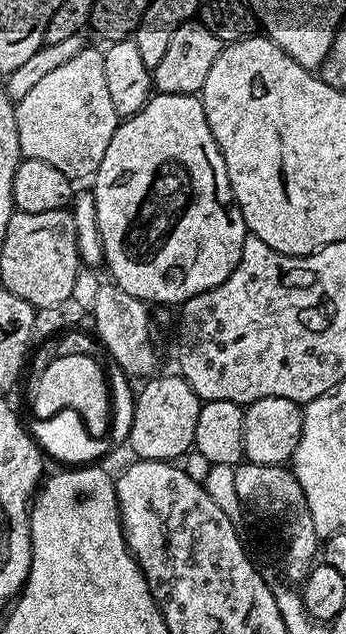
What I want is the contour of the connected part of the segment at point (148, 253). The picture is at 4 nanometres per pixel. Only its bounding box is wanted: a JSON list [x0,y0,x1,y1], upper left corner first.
[91,93,247,304]

